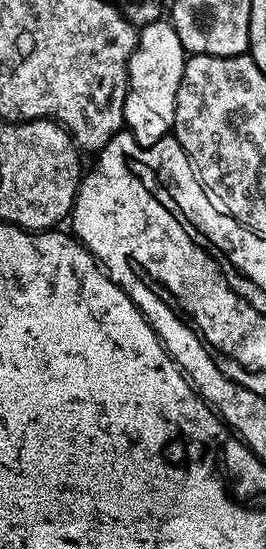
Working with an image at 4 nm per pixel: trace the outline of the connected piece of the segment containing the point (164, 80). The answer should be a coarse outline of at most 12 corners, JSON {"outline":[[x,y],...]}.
{"outline":[[170,20],[142,26],[123,121],[139,146],[174,126],[189,54]]}

